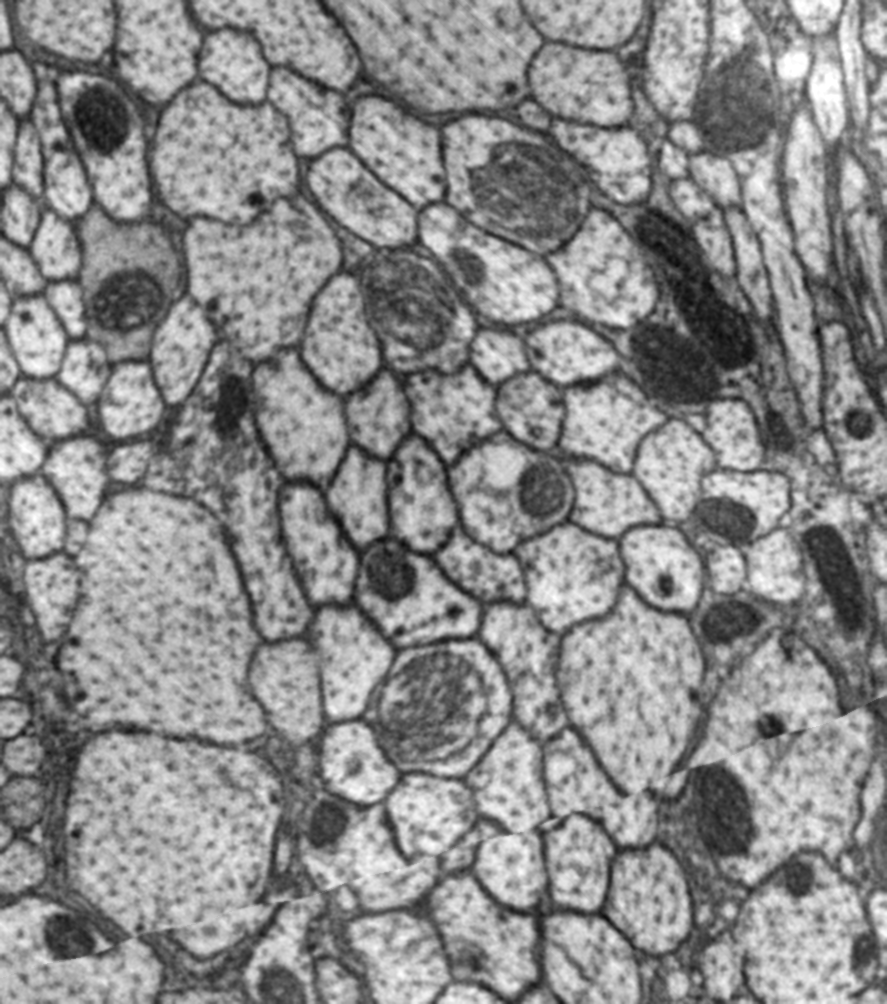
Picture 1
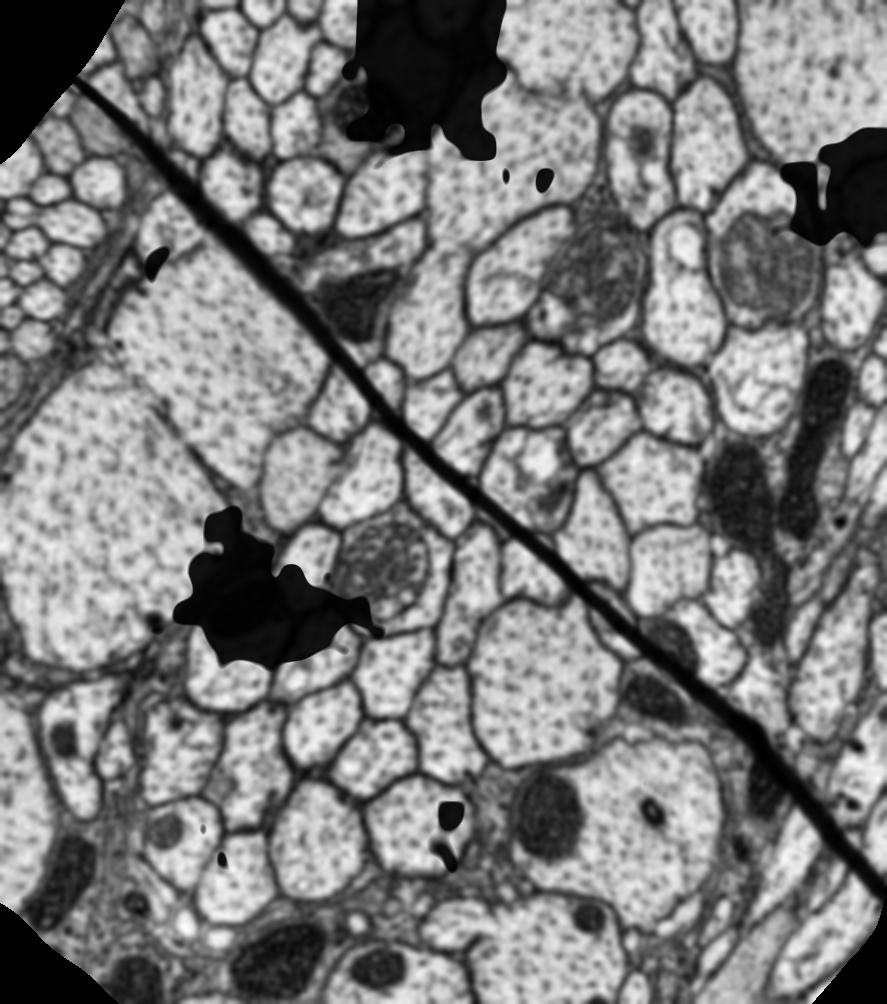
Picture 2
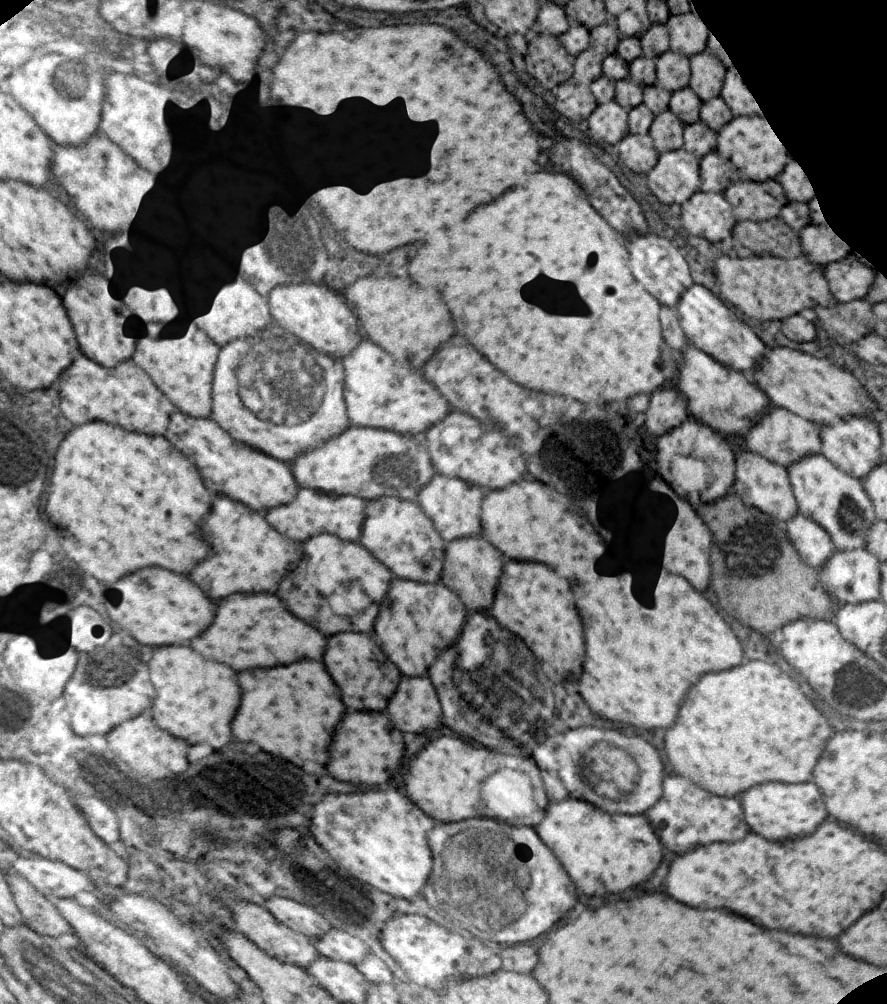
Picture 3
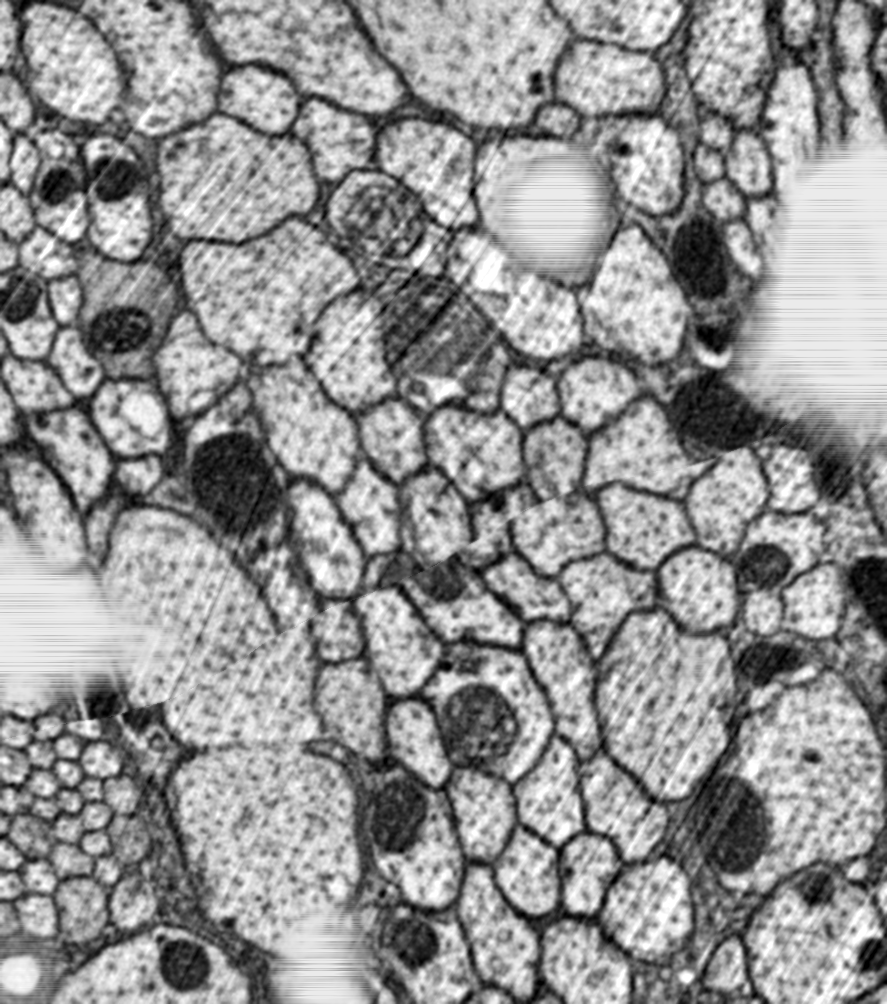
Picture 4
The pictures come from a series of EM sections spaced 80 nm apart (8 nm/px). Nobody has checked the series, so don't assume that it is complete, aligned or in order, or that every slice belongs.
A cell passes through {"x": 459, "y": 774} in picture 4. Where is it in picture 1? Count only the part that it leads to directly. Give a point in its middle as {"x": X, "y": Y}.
{"x": 432, "y": 813}

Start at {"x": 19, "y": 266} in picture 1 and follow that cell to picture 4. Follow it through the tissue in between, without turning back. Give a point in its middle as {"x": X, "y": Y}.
{"x": 0, "y": 255}

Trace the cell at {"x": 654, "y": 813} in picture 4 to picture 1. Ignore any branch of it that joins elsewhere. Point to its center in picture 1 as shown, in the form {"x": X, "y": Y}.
{"x": 578, "y": 789}

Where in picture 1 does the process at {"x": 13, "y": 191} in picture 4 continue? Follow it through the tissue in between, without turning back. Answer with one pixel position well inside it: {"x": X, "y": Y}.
{"x": 20, "y": 220}

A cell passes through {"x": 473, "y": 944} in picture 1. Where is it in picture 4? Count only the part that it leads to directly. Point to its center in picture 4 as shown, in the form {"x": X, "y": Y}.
{"x": 505, "y": 947}

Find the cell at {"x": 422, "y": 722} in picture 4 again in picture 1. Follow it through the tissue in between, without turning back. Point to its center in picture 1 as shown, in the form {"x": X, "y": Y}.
{"x": 354, "y": 771}

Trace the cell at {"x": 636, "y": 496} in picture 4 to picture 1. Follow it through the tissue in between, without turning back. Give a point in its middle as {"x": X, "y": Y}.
{"x": 609, "y": 504}

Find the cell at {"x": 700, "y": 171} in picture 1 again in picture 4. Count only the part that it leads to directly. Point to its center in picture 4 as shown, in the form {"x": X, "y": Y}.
{"x": 747, "y": 165}

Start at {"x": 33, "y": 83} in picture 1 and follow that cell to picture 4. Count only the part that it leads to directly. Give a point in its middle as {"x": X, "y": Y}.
{"x": 12, "y": 103}

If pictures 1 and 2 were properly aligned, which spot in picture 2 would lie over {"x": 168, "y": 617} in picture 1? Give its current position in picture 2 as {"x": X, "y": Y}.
{"x": 240, "y": 338}

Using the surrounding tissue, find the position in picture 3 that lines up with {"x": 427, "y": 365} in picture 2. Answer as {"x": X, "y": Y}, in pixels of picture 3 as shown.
{"x": 490, "y": 506}

